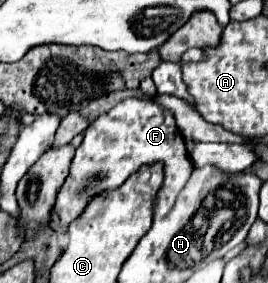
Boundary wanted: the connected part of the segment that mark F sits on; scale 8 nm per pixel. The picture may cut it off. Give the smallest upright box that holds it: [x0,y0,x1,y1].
[54,98,194,224]

